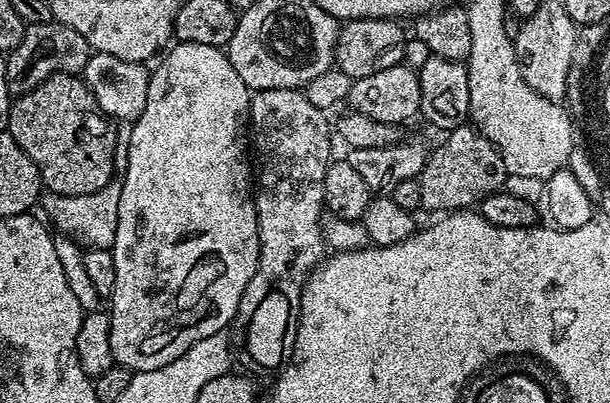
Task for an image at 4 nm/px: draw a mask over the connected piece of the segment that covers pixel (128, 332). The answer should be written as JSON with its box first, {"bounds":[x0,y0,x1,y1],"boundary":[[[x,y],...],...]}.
{"bounds":[108,42,260,373],"boundary":[[[175,42],[175,43],[174,43],[174,44],[173,44],[173,46],[171,46],[171,47],[170,47],[170,48],[169,48],[169,50],[167,50],[167,51],[166,51],[166,52],[165,52],[165,54],[163,54],[163,55],[162,55],[162,56],[161,56],[161,59],[162,59],[162,64],[160,64],[160,65],[159,65],[159,67],[158,67],[158,68],[156,68],[156,69],[154,69],[154,68],[153,68],[153,70],[151,70],[151,71],[150,71],[150,72],[149,72],[149,77],[150,77],[150,84],[149,84],[149,85],[148,85],[148,93],[147,93],[147,104],[146,104],[146,105],[145,105],[145,106],[144,106],[144,111],[143,111],[143,112],[142,112],[142,113],[140,113],[140,115],[139,115],[139,116],[138,116],[138,117],[137,117],[137,118],[136,118],[136,119],[134,119],[134,120],[133,120],[133,123],[132,123],[132,126],[134,126],[134,128],[132,128],[132,129],[131,129],[131,131],[130,131],[130,144],[128,144],[128,145],[127,145],[127,147],[126,147],[126,176],[124,176],[124,177],[122,177],[122,176],[121,176],[121,179],[120,179],[120,182],[121,182],[121,185],[122,185],[122,188],[121,188],[121,189],[120,189],[120,213],[119,213],[119,214],[118,214],[118,224],[117,224],[117,225],[116,225],[116,241],[115,241],[115,242],[114,242],[114,245],[113,245],[113,248],[112,248],[112,250],[113,250],[113,253],[114,253],[114,260],[115,260],[115,261],[116,261],[116,285],[115,285],[115,286],[114,286],[114,291],[113,291],[113,293],[111,293],[111,294],[110,294],[110,295],[109,295],[109,297],[108,297],[108,303],[110,303],[110,307],[109,307],[109,306],[108,306],[108,314],[109,314],[109,316],[110,316],[110,344],[111,344],[111,345],[112,345],[112,357],[113,357],[113,358],[114,358],[114,361],[115,361],[115,364],[117,364],[117,366],[120,366],[120,367],[126,367],[126,368],[128,368],[128,370],[129,370],[129,371],[131,371],[131,373],[133,373],[133,372],[135,372],[135,371],[147,371],[147,370],[148,370],[148,369],[160,369],[160,365],[168,365],[168,361],[176,361],[176,357],[180,357],[180,353],[184,353],[184,352],[185,352],[185,351],[186,351],[186,350],[188,350],[188,349],[189,349],[189,348],[190,348],[190,346],[192,346],[192,344],[194,344],[194,343],[195,343],[195,342],[196,342],[196,341],[204,341],[204,337],[212,337],[212,333],[216,333],[216,332],[217,332],[217,331],[226,331],[226,330],[227,330],[227,328],[229,328],[229,326],[228,326],[228,325],[229,325],[229,323],[230,323],[230,322],[232,322],[232,321],[233,321],[233,319],[234,319],[234,314],[236,314],[236,313],[237,313],[237,311],[238,311],[238,306],[240,306],[240,305],[241,305],[241,303],[244,303],[244,296],[245,296],[245,294],[246,294],[246,290],[247,290],[247,289],[248,289],[248,281],[249,281],[249,280],[250,280],[250,278],[251,278],[251,277],[253,277],[253,275],[254,275],[254,274],[255,274],[255,273],[256,273],[256,269],[257,269],[257,268],[258,268],[258,258],[259,258],[259,257],[260,257],[260,237],[259,237],[259,236],[258,236],[258,214],[257,214],[257,213],[256,213],[256,205],[255,205],[255,204],[254,204],[254,197],[255,197],[255,194],[256,194],[256,191],[255,191],[255,188],[254,188],[254,187],[253,187],[253,186],[252,186],[252,163],[251,163],[251,160],[250,160],[250,163],[249,163],[249,161],[248,161],[248,160],[246,160],[246,151],[247,151],[247,155],[248,155],[248,143],[247,143],[247,140],[246,140],[246,143],[245,143],[245,141],[244,141],[244,140],[242,140],[242,131],[243,131],[243,135],[244,135],[244,128],[245,128],[245,127],[246,127],[246,126],[247,126],[247,123],[248,123],[248,116],[249,116],[249,113],[250,113],[250,97],[251,97],[251,94],[252,94],[252,92],[251,92],[251,90],[250,90],[250,88],[248,88],[248,87],[246,87],[246,86],[245,86],[245,85],[244,85],[244,81],[240,81],[240,73],[236,73],[236,69],[232,69],[232,65],[231,65],[231,64],[230,64],[230,56],[229,56],[229,54],[227,54],[227,52],[226,52],[226,51],[225,51],[225,50],[223,50],[223,48],[221,48],[221,47],[213,47],[213,46],[212,46],[212,45],[202,45],[202,44],[194,44],[194,43],[182,43],[182,42]]]}

